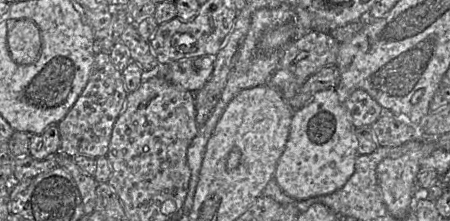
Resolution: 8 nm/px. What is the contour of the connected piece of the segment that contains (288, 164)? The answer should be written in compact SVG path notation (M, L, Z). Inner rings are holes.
M326 89L317 92L302 108L294 110L289 137L277 163L274 179L285 194L298 201L332 194L353 175L357 156L355 128L340 102L340 94L335 89Z

